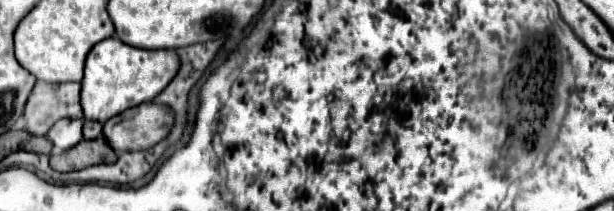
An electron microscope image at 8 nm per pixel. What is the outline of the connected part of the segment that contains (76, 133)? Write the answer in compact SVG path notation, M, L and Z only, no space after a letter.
M84 118L58 120L48 132L48 138L54 144L52 154L60 154L60 152L76 146L82 140L82 124L84 124Z

